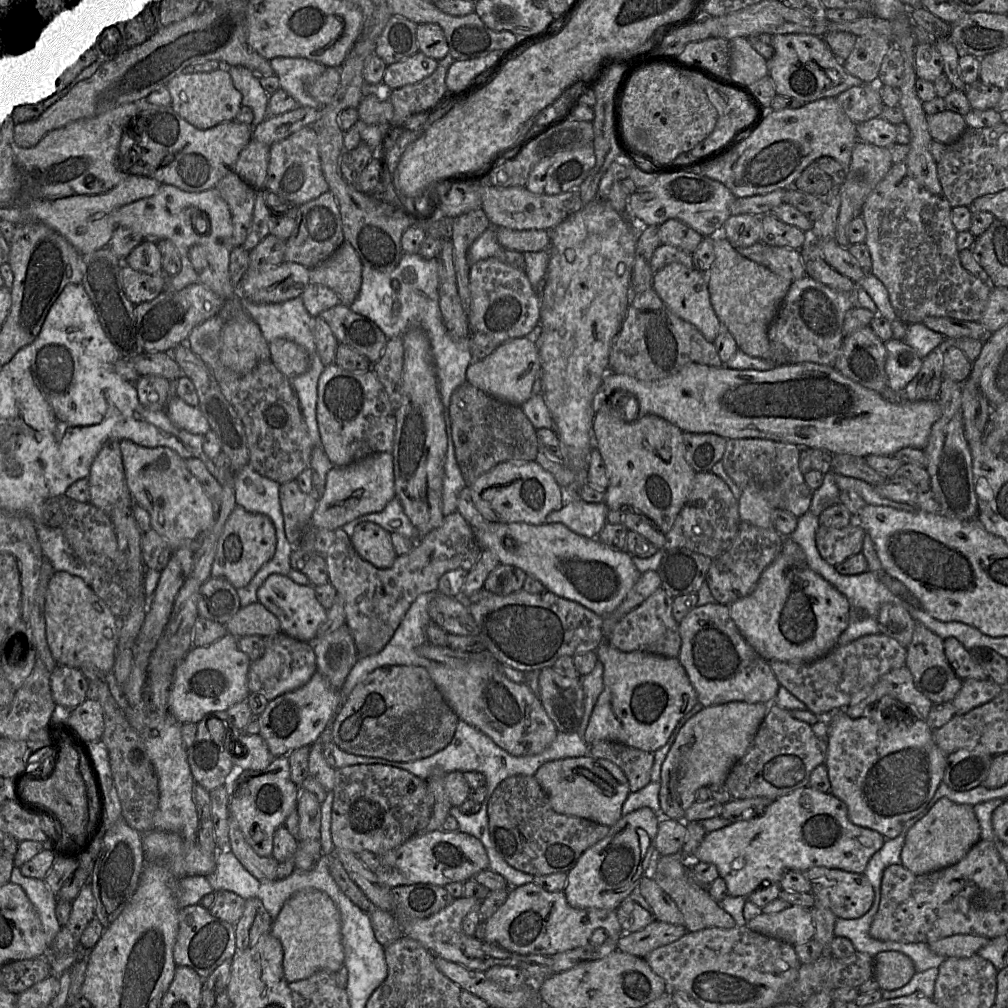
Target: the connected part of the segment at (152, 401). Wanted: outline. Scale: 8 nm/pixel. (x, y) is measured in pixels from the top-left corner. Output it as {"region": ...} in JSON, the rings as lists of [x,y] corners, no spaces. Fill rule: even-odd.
{"region":[[[144,375],[135,382],[138,400],[150,411],[164,409],[169,400],[170,381],[161,376]]]}

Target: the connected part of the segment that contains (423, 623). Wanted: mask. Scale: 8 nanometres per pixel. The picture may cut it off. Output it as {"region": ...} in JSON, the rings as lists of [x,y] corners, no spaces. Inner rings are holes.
{"region":[[[426,592],[420,594],[407,610],[401,623],[386,646],[377,654],[364,656],[357,660],[340,689],[340,707],[349,696],[353,688],[364,677],[377,668],[393,665],[421,666],[428,668],[431,662],[435,662],[422,657],[417,652],[417,648],[427,641],[426,628],[431,622],[428,606],[430,601],[435,597],[435,594],[436,592]]]}

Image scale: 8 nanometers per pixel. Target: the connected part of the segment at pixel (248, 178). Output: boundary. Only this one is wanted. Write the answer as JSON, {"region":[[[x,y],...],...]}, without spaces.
{"region":[[[251,139],[240,152],[233,171],[256,190],[265,189],[270,146]]]}

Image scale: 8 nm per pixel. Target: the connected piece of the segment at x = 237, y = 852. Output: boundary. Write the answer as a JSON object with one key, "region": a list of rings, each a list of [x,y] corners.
{"region":[[[231,815],[228,824],[231,852],[244,868],[258,880],[276,880],[279,862],[272,856],[259,856],[245,841],[237,821]]]}

